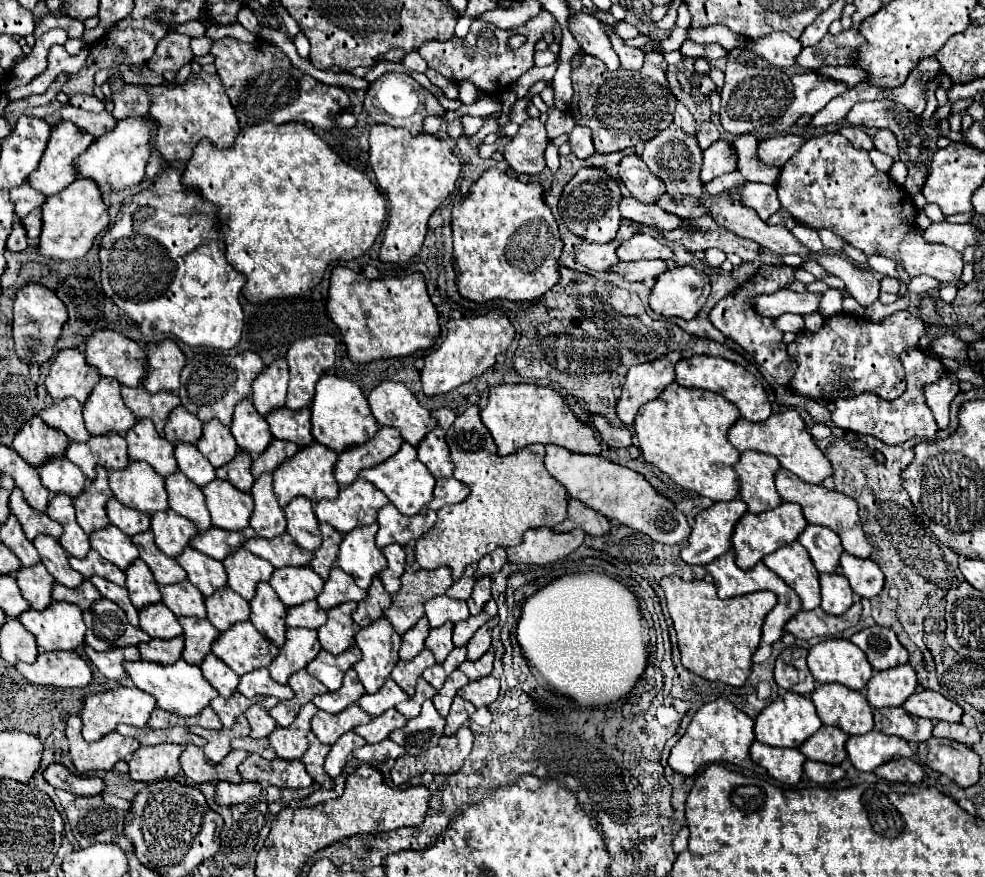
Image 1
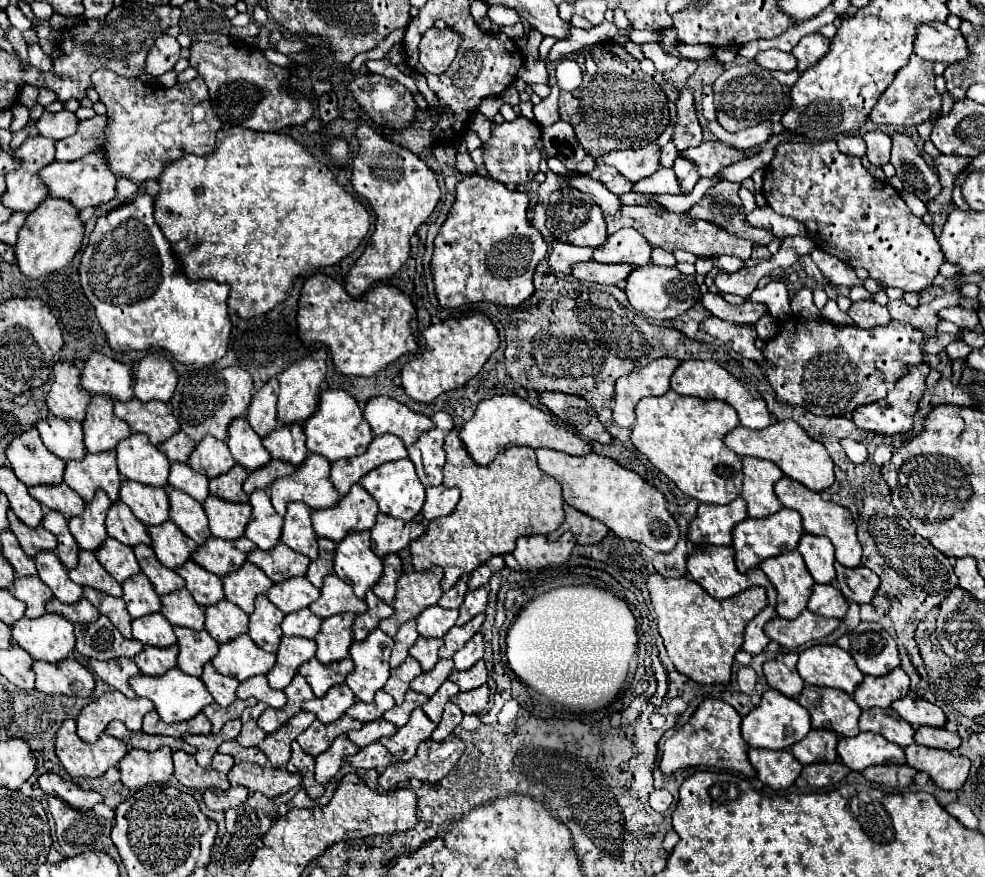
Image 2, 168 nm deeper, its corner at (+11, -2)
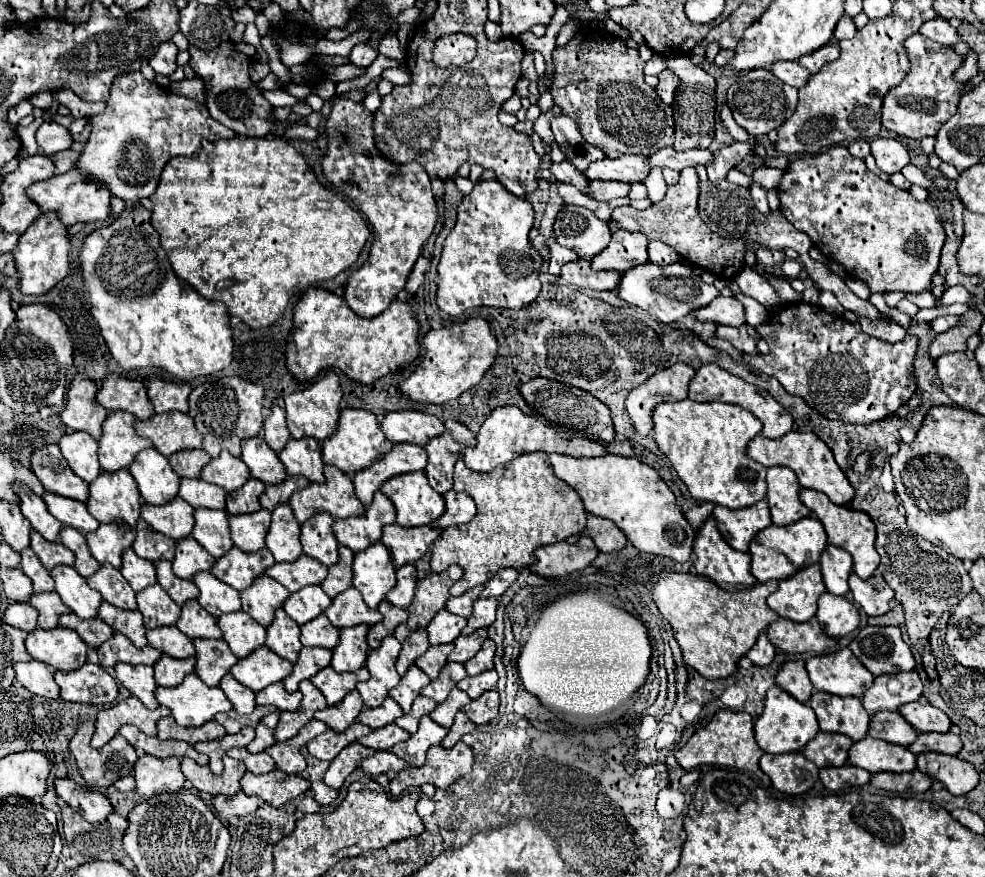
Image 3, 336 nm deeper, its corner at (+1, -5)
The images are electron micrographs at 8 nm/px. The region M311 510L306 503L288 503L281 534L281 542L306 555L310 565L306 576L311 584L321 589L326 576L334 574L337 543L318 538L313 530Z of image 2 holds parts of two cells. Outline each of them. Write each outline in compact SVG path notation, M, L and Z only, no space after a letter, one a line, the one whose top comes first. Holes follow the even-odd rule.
M288 503L281 534L281 542L298 553L306 555L309 560L319 556L318 537L311 520L311 510L306 503Z
M318 538L319 556L317 560L310 560L306 576L311 584L321 589L326 576L334 574L334 559L337 543L330 539Z

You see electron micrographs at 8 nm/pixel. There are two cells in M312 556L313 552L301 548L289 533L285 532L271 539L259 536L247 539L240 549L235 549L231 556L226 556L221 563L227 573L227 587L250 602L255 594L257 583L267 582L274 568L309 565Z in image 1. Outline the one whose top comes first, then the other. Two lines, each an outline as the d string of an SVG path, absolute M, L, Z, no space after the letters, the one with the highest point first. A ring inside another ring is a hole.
M288 532L271 539L256 536L247 539L243 546L253 555L272 563L274 568L309 565L313 556L313 552L297 545Z
M244 546L235 549L221 563L227 573L227 587L249 602L255 594L257 583L267 582L274 571L272 563L248 552Z

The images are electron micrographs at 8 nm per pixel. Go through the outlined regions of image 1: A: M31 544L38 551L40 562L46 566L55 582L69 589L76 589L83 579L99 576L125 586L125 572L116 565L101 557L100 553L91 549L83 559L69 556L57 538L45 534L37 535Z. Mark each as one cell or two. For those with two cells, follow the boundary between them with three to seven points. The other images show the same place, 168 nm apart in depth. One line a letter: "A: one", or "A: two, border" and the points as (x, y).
A: two, border (68, 555), (67, 560), (69, 564), (84, 578)

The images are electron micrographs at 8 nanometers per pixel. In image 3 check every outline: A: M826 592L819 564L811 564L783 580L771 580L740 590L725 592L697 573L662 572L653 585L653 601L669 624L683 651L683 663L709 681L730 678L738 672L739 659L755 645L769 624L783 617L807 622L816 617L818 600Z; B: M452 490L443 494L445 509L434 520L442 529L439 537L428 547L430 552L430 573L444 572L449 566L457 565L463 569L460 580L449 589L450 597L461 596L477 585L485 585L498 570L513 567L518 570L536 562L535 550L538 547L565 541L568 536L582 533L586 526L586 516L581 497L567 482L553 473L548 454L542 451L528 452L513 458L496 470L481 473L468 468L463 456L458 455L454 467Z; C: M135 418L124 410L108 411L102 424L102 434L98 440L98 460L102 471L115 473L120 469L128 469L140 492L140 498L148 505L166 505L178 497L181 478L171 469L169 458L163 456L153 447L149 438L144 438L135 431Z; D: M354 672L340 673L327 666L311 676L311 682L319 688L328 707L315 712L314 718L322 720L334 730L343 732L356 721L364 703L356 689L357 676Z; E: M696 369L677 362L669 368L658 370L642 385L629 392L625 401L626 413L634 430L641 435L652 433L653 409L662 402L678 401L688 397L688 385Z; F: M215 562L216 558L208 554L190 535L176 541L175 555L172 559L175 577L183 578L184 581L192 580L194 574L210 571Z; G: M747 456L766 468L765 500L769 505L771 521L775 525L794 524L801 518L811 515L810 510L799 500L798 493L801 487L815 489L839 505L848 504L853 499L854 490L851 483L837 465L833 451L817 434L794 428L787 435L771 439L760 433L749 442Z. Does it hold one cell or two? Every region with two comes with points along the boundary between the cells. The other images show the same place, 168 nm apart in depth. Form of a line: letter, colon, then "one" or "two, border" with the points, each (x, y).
A: two, border (778, 581), (777, 588), (766, 598), (766, 603), (780, 616)
B: two, border (452, 490), (466, 493), (473, 500), (476, 512), (468, 522), (442, 529)
C: two, border (152, 447), (141, 450), (127, 468)
D: two, border (356, 689), (352, 689), (338, 702), (328, 706)
E: one
F: one
G: two, border (766, 468), (771, 465), (785, 465), (794, 473), (801, 486)

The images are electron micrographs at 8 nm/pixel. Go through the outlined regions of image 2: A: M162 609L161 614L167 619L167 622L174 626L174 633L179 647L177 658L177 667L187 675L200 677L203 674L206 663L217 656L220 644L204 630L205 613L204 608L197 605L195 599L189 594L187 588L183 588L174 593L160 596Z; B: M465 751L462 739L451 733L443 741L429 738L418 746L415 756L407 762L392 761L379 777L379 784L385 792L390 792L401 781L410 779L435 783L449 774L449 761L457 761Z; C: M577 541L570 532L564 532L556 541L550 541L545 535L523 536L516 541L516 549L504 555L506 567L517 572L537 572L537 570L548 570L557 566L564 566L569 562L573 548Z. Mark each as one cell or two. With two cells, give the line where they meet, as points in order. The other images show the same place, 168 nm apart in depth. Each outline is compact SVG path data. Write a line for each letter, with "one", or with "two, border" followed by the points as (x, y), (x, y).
A: two, border (174, 626), (185, 626), (195, 630), (203, 630)
B: one
C: one

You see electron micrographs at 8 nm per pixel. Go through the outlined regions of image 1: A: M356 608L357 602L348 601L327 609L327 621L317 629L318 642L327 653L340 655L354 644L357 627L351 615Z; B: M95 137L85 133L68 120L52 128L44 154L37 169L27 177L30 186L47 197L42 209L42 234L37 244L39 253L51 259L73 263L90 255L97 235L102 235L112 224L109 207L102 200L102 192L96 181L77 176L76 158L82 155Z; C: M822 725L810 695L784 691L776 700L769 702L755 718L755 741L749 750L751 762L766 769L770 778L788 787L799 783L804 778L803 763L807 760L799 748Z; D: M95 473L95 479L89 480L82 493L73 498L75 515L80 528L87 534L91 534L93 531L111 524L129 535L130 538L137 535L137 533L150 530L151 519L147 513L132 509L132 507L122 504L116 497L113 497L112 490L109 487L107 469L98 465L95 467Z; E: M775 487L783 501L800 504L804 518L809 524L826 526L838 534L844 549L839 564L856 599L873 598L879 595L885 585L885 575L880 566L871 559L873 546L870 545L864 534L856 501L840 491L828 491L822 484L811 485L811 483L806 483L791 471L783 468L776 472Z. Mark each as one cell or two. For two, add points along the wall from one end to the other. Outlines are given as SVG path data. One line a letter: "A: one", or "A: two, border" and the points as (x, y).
A: one
B: two, border (77, 176), (70, 184), (47, 197)
C: two, border (755, 740), (771, 746), (798, 748)
D: two, border (112, 496), (105, 503), (105, 512), (110, 523)
E: two, border (844, 552), (847, 551), (862, 558), (870, 558)

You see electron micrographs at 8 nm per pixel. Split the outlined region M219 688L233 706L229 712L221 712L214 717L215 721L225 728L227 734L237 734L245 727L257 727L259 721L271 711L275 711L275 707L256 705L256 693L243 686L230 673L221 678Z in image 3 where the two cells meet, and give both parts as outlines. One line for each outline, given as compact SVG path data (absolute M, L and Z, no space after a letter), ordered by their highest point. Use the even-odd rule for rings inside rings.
M227 673L221 678L219 688L223 690L228 700L232 702L233 709L239 714L249 714L256 707L256 693L243 686L232 674Z
M256 705L249 714L239 714L236 710L231 709L229 712L215 714L214 719L225 728L227 734L237 734L242 728L257 727L258 722L262 721L271 711L275 711L275 707Z

